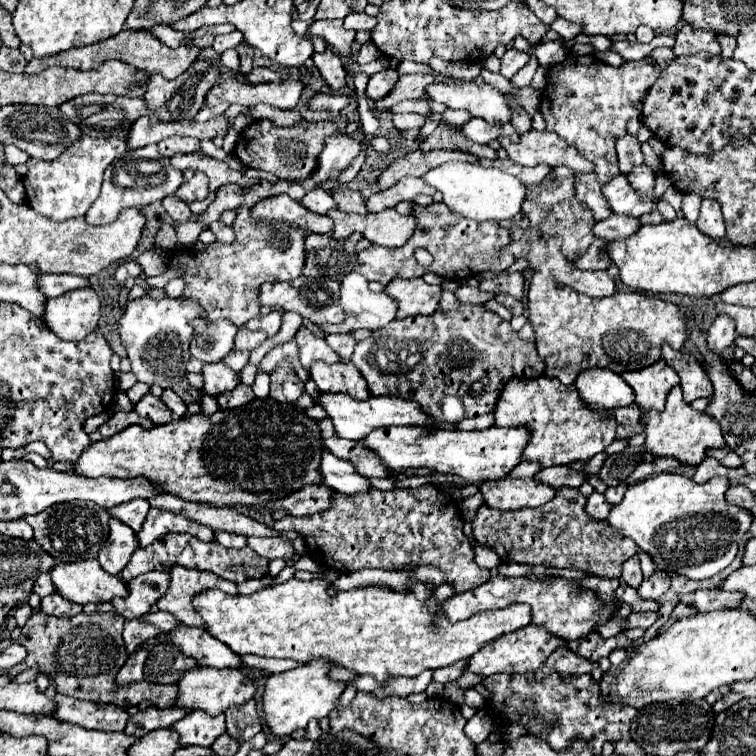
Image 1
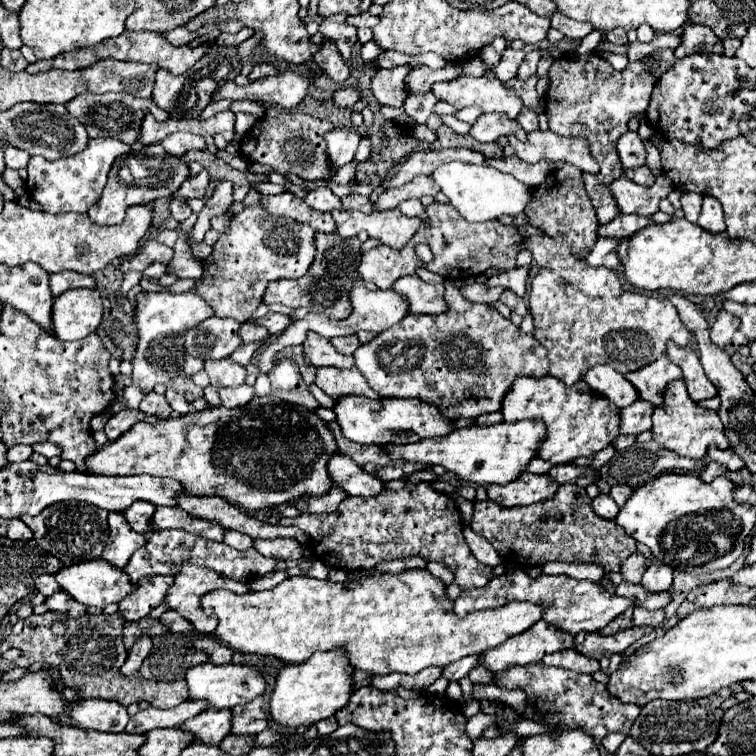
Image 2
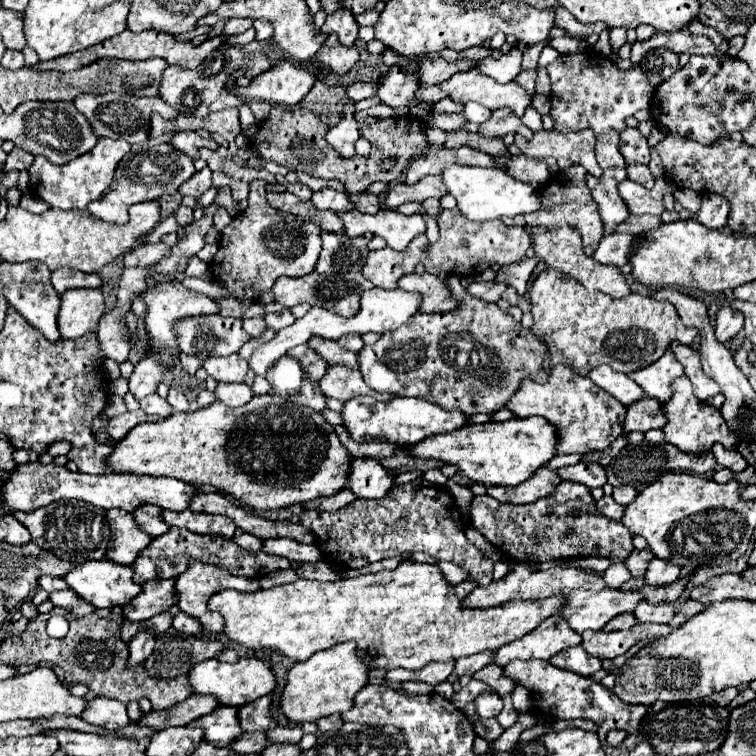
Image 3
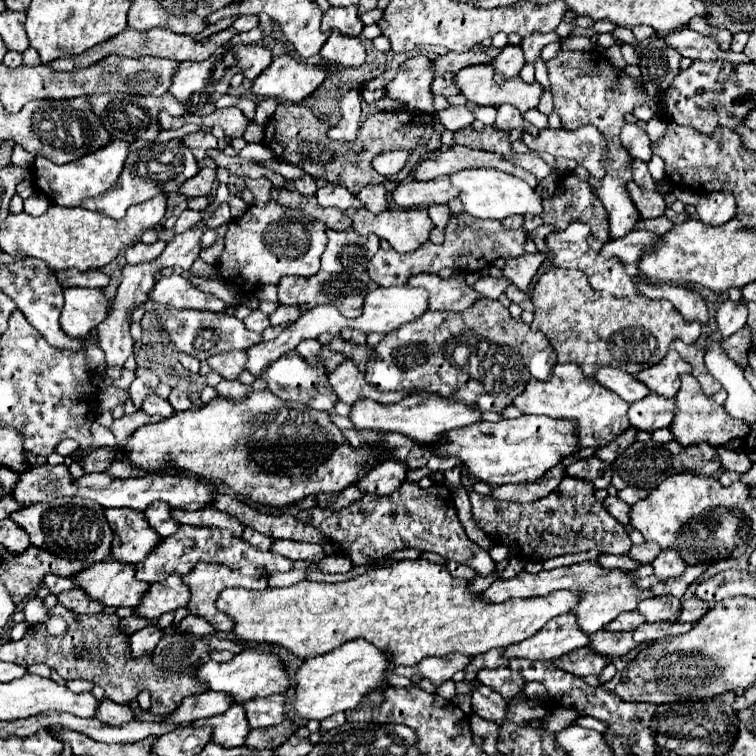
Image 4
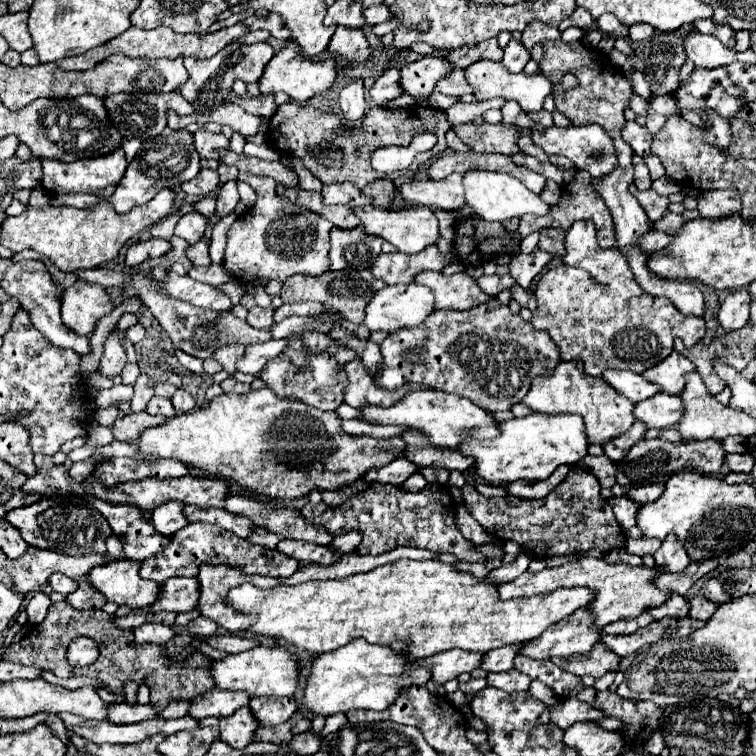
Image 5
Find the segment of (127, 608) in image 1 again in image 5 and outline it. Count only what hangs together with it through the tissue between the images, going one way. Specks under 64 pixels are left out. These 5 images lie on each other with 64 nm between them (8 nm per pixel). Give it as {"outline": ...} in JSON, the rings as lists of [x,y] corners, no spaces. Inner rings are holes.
{"outline":[[[170,578],[164,584],[164,596],[160,596],[160,600],[146,610],[152,614],[162,610],[190,612],[198,606],[198,598],[200,598],[200,582],[196,578]]]}

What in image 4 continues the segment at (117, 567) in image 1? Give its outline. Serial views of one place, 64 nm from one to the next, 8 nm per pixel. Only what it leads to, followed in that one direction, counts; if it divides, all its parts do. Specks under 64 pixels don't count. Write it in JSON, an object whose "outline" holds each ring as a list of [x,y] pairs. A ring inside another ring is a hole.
{"outline":[[[108,508],[104,510],[110,528],[114,530],[112,556],[118,562],[136,564],[148,556],[162,540],[148,524],[144,512],[130,508]]]}

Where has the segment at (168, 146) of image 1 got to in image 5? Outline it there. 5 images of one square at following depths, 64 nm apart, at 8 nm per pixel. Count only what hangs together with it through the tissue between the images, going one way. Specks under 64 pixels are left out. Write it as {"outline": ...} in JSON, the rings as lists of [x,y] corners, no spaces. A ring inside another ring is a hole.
{"outline":[[[200,128],[198,132],[194,132],[194,144],[202,158],[220,160],[220,150],[228,148],[230,140],[222,132],[208,132],[208,130]]]}

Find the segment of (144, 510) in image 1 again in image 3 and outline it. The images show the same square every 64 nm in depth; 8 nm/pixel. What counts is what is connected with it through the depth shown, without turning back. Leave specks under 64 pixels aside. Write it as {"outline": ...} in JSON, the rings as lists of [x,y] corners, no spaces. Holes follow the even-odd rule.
{"outline":[[[144,504],[134,512],[134,518],[142,530],[146,530],[152,536],[162,536],[170,530],[170,526],[162,518],[162,508],[154,504]]]}

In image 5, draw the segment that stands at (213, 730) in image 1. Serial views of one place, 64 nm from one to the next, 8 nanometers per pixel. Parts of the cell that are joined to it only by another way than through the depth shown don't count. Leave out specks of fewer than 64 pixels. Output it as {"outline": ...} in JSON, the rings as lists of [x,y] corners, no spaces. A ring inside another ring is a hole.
{"outline":[[[240,708],[234,716],[228,718],[204,718],[202,726],[220,726],[220,740],[230,744],[232,748],[246,748],[254,742],[254,732],[260,728],[256,716],[250,708]]]}

